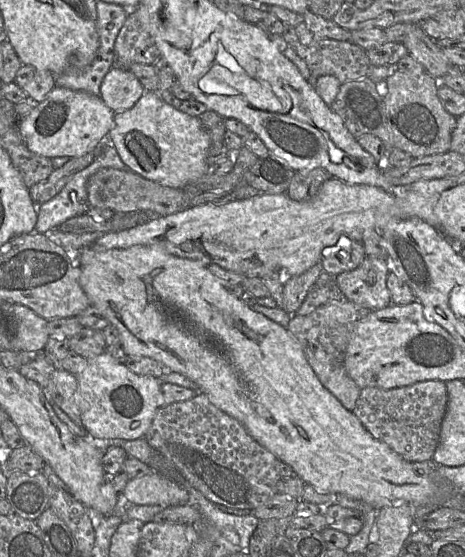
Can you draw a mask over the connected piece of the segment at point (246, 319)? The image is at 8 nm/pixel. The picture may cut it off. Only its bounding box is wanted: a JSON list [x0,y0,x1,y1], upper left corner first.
[77,245,436,510]

